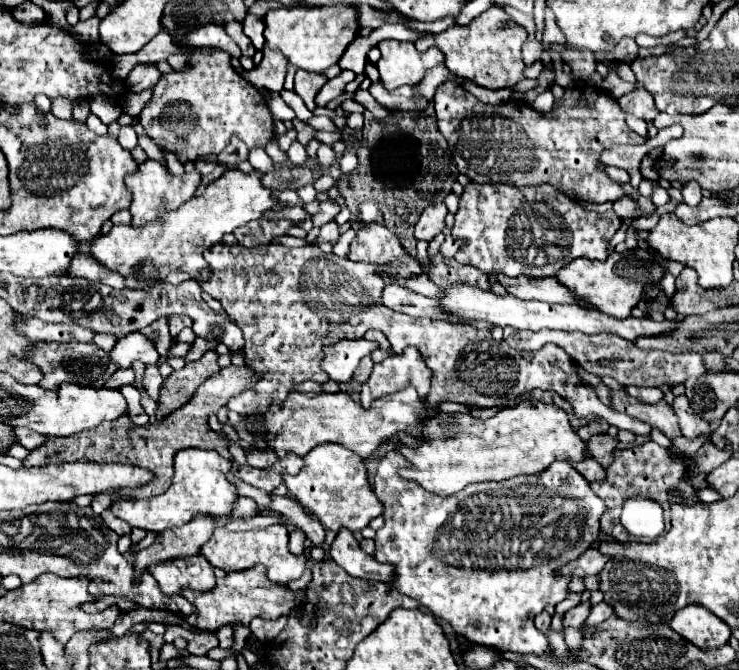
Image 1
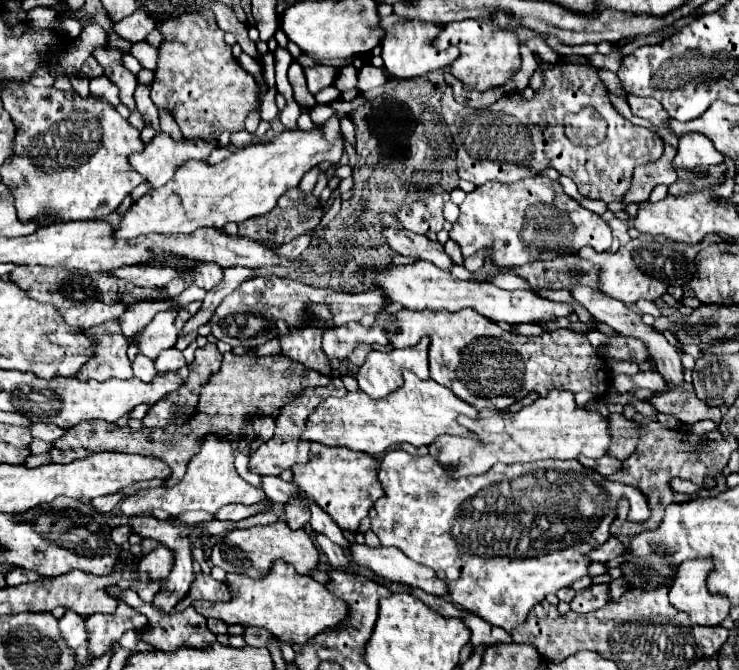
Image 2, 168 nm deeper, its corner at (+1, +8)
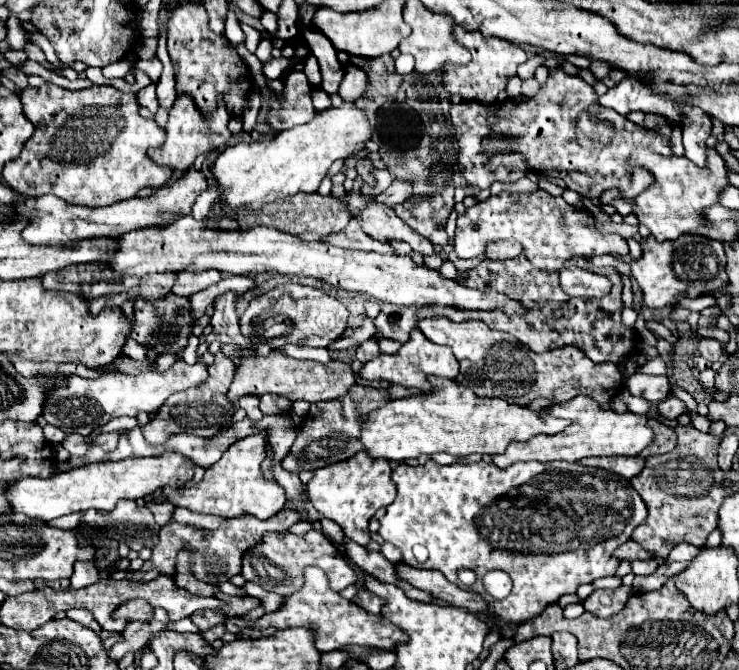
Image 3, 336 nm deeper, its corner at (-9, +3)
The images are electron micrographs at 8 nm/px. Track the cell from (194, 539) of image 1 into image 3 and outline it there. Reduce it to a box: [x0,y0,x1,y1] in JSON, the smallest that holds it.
[112,599,154,621]

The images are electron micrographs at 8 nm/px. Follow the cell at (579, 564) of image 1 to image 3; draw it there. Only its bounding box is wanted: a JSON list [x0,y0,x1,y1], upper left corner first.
[614,539,652,561]

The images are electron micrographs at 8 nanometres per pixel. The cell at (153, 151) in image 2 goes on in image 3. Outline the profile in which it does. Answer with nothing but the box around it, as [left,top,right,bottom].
[148,97,230,173]

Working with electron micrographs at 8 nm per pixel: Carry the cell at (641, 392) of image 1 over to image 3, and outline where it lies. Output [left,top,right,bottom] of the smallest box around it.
[626,371,670,403]

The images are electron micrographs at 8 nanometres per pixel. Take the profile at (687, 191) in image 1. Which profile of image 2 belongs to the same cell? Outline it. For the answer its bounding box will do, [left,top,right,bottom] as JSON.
[674,132,722,180]

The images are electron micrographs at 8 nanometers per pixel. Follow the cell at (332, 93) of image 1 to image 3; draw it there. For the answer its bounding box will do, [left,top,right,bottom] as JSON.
[304,55,322,89]

